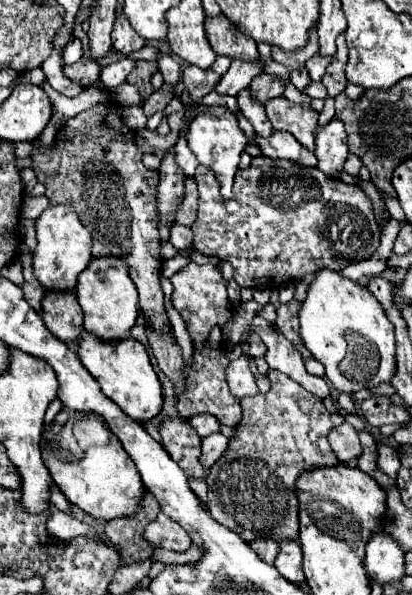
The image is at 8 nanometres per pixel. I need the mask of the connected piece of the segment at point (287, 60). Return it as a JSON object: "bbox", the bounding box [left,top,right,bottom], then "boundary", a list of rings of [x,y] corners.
{"bbox":[271,25,319,69],"boundary":[[[315,25],[309,29],[309,41],[307,41],[307,43],[309,43],[309,45],[305,45],[305,47],[297,49],[297,51],[293,51],[293,53],[285,53],[283,49],[273,47],[273,49],[271,49],[271,55],[273,55],[273,59],[275,59],[277,63],[287,65],[289,69],[297,69],[297,67],[303,67],[303,65],[305,65],[305,61],[307,61],[309,57],[313,57],[313,55],[317,55],[317,53],[319,53],[317,27],[315,27]]]}

